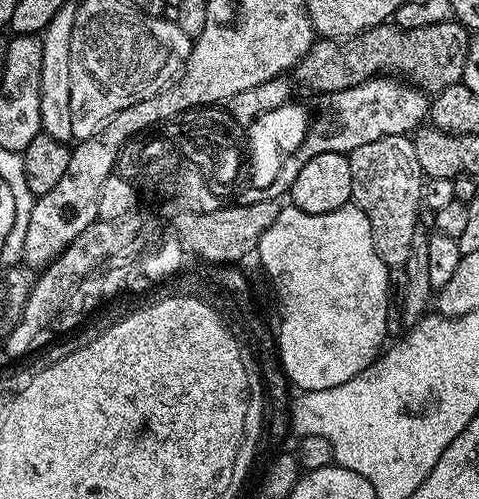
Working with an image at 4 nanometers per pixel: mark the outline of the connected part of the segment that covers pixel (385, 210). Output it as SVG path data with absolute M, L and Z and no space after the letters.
M410 136L382 137L374 143L365 143L365 147L357 147L357 151L350 153L351 170L353 171L353 191L351 201L365 215L373 231L373 247L377 247L377 255L388 267L406 266L411 258L411 252L417 247L415 228L419 225L419 209L423 205L423 190L425 178L421 167L417 163L415 144Z

